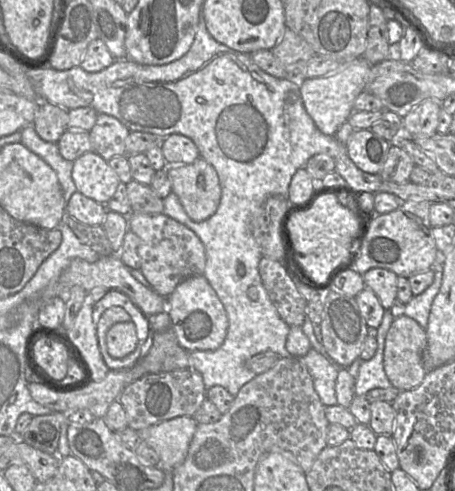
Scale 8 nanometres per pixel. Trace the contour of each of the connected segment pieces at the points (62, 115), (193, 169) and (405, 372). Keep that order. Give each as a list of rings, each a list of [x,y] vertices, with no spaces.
[[[43,100],[37,107],[32,126],[43,140],[57,143],[68,130],[68,111]]]
[[[201,157],[192,164],[173,163],[168,165],[168,174],[172,191],[192,220],[205,221],[217,211],[222,189],[211,164]]]
[[[402,315],[394,318],[385,338],[384,370],[392,386],[399,391],[408,391],[418,387],[426,376],[423,364],[427,335],[414,319]]]

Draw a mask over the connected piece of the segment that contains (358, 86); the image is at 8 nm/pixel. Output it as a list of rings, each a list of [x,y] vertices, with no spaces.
[[[363,58],[343,61],[341,67],[323,77],[305,78],[300,83],[300,94],[306,112],[324,134],[334,136],[339,127],[348,121],[354,111],[356,97],[365,90],[370,64]]]

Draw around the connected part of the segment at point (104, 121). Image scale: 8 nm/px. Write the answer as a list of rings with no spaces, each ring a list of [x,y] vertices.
[[[99,113],[89,136],[93,150],[108,161],[114,156],[126,155],[125,140],[130,132],[116,118]]]

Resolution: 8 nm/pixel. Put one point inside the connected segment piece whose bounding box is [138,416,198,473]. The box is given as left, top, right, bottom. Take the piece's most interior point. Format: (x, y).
(171, 439)

